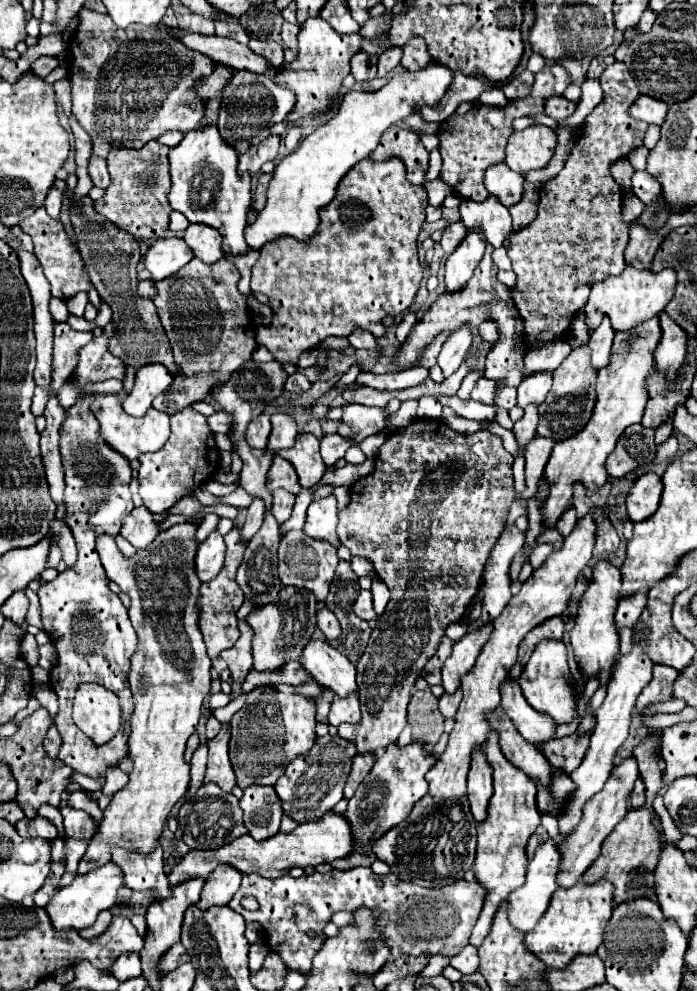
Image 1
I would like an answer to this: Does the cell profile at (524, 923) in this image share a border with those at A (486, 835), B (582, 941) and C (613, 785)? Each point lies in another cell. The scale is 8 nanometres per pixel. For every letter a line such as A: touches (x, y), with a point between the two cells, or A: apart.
A: touches (522, 884)
B: touches (544, 912)
C: touches (559, 870)

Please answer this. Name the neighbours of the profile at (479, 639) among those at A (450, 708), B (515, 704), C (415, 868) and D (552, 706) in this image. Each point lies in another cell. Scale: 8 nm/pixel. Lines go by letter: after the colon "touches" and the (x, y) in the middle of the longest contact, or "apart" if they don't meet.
A: touches (452, 693)
B: apart
C: touches (485, 643)
D: apart

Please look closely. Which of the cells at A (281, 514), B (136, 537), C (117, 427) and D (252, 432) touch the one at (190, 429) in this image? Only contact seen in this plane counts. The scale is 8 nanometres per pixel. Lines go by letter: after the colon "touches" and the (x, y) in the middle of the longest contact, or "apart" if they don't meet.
A: apart
B: touches (148, 509)
C: touches (160, 446)
D: apart

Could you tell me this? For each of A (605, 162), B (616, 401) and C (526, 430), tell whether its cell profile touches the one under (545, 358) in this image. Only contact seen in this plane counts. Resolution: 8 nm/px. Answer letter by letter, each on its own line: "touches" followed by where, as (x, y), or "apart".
A: touches (544, 345)
B: apart
C: apart

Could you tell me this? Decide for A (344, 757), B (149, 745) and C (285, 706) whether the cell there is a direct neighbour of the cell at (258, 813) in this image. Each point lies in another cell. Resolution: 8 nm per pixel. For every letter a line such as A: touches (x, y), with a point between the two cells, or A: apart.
A: touches (279, 799)
B: apart
C: touches (259, 785)

